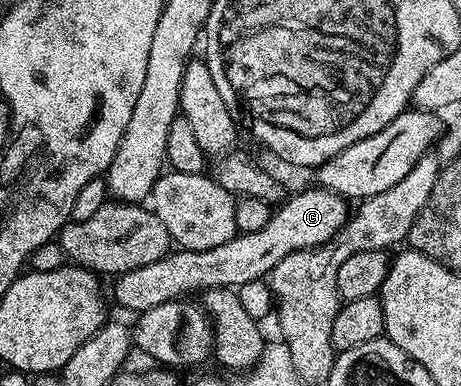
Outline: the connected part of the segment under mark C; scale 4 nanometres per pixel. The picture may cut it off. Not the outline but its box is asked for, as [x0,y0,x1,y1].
[114,185,348,313]

